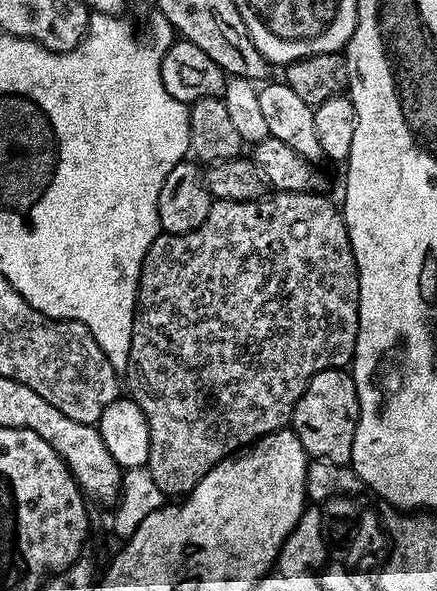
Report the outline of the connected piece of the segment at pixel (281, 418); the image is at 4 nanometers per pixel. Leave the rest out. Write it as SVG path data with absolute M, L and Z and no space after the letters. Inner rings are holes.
M272 191L263 199L254 201L213 200L210 207L210 215L206 215L206 219L197 229L189 233L161 232L160 236L154 239L154 243L146 251L146 259L142 263L142 271L140 272L140 290L136 293L136 314L132 324L132 359L128 363L126 393L127 396L132 398L134 403L138 403L138 407L142 407L142 415L146 415L146 423L150 427L150 451L148 452L146 468L148 474L154 479L154 483L158 483L158 487L164 494L180 493L179 495L187 495L224 458L230 457L233 453L243 449L244 446L252 444L259 437L265 437L267 433L276 433L279 429L285 428L291 422L292 412L298 403L298 399L304 394L310 379L314 375L318 375L327 369L342 369L351 366L352 356L356 350L356 336L358 335L358 295L360 294L358 267L354 259L352 244L348 238L348 228L344 222L344 214L338 208L337 202L335 205L330 198L323 197L324 195L320 191L315 193L281 193Z

